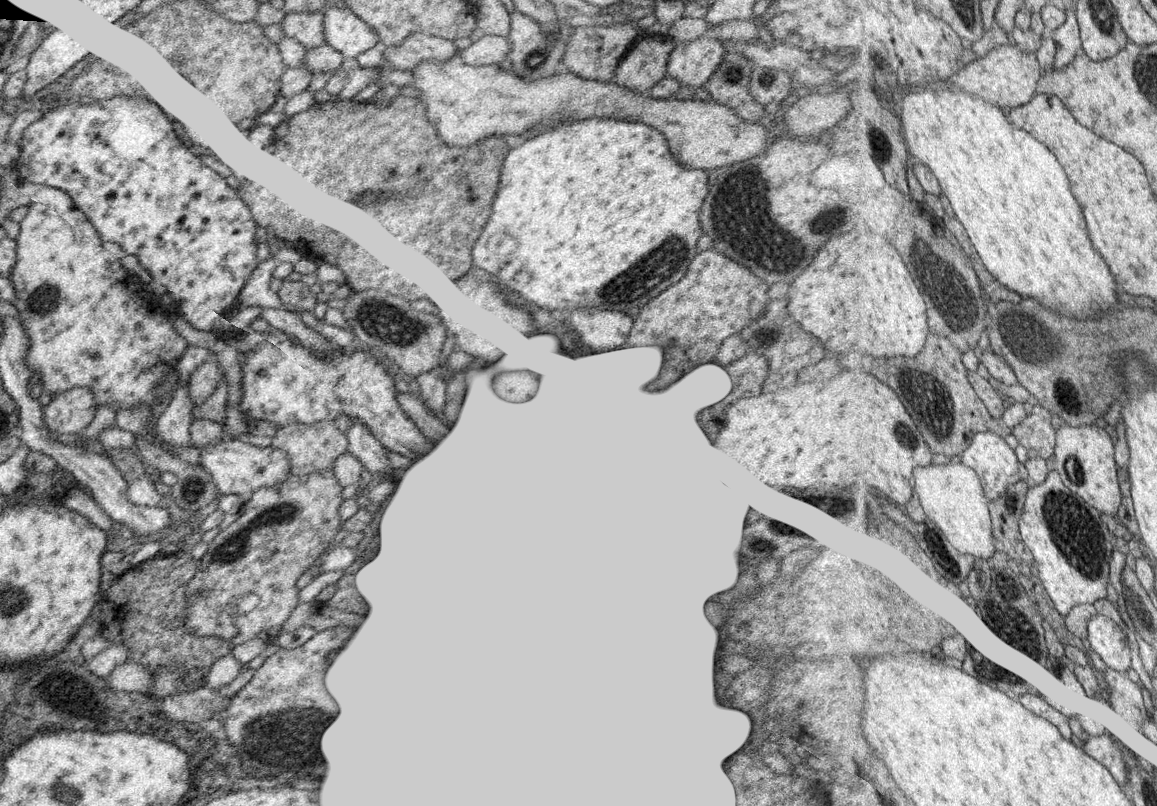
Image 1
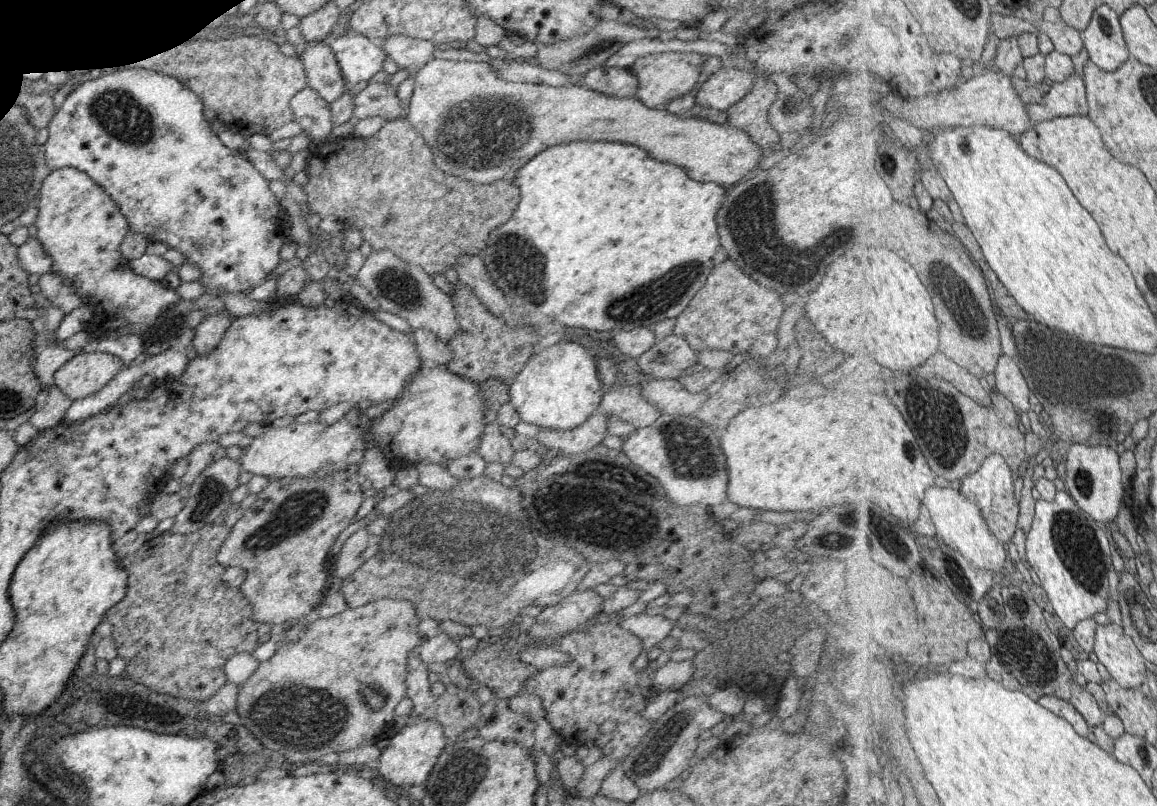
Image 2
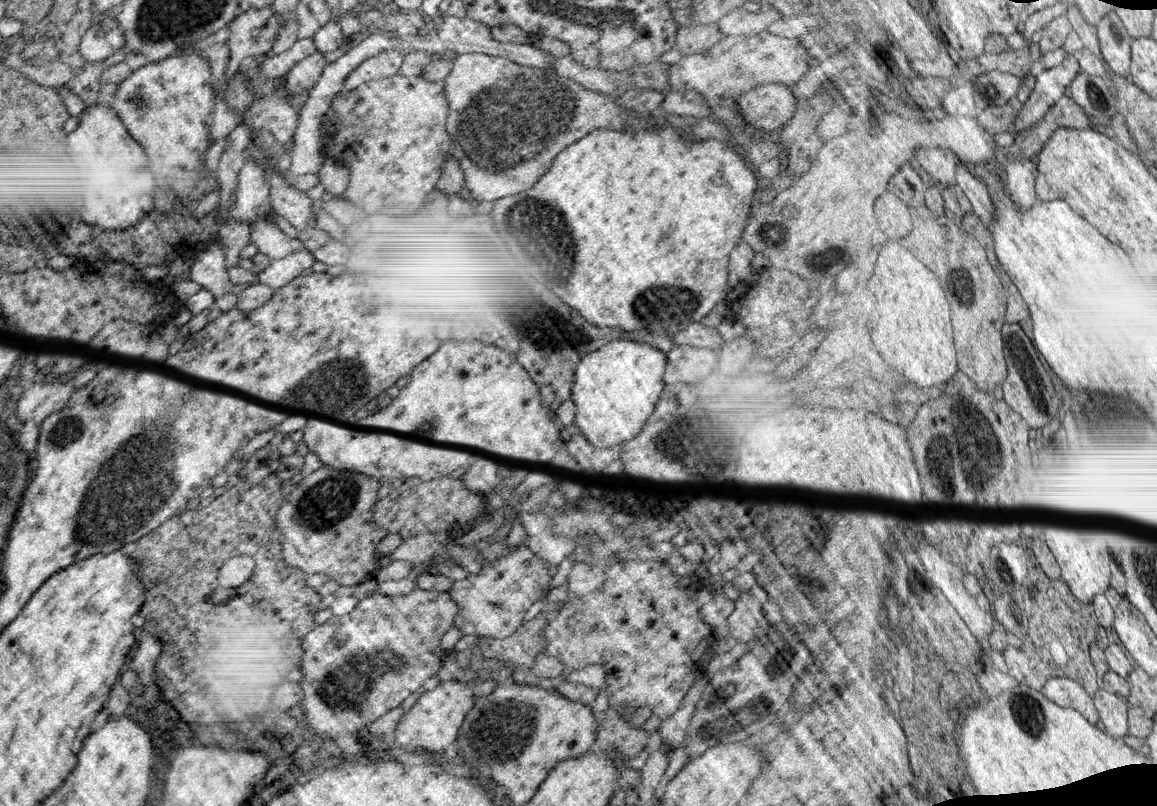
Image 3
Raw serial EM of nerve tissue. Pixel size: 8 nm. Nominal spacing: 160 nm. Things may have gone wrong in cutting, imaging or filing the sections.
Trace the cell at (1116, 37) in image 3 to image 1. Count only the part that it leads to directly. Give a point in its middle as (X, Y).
(1098, 44)

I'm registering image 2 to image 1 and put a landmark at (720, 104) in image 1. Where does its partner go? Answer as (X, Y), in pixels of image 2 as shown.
(717, 128)

